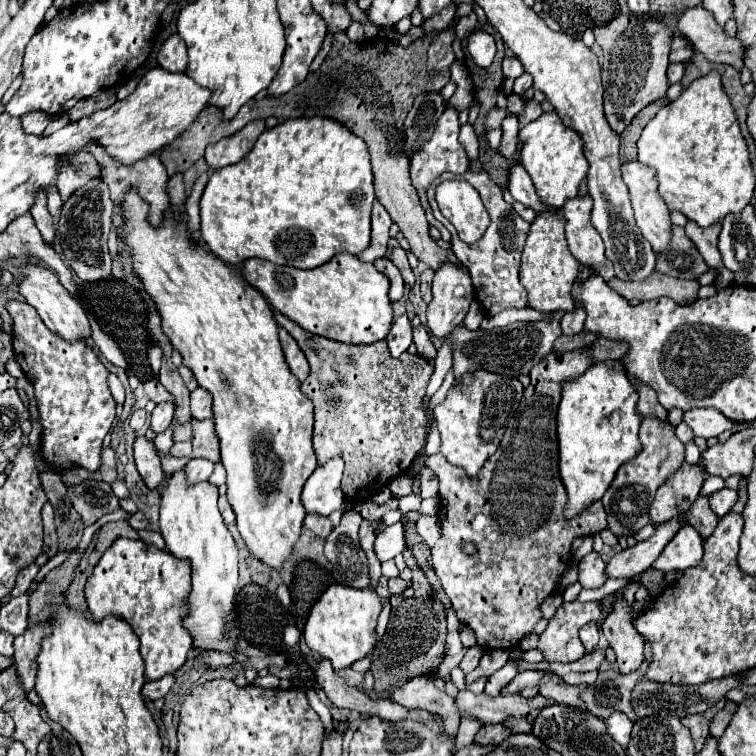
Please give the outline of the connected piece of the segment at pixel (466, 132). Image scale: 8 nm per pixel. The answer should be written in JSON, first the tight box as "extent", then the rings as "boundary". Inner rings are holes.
{"extent":[459,124,479,160],"boundary":[[[463,124],[463,126],[461,126],[459,140],[461,140],[461,144],[465,146],[469,160],[477,160],[477,148],[479,148],[479,140],[477,140],[477,134],[475,134],[475,130],[473,130],[473,126],[471,126],[471,124]]]}

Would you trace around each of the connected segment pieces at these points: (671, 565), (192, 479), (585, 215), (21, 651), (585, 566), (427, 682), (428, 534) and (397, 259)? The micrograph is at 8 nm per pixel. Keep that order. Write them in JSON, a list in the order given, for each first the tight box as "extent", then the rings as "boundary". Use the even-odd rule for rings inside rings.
[{"extent":[653,524,703,572],"boundary":[[[685,524],[663,548],[659,558],[653,562],[653,568],[661,572],[673,572],[673,570],[683,572],[687,568],[697,566],[701,556],[703,556],[703,538],[693,526]]]},{"extent":[183,458,213,484],"boundary":[[[191,458],[185,468],[183,468],[185,476],[187,476],[187,482],[189,484],[199,484],[199,482],[205,482],[211,472],[213,472],[213,462],[205,460],[205,458]]]},{"extent":[561,196,615,282],"boundary":[[[577,196],[565,202],[565,206],[561,208],[561,214],[567,220],[567,226],[565,226],[567,242],[569,242],[571,254],[583,266],[593,268],[605,282],[609,282],[615,278],[615,272],[613,272],[613,264],[609,264],[605,256],[605,246],[601,236],[597,234],[597,230],[589,220],[591,208],[593,208],[591,196],[583,196],[583,198]]]},{"extent":[13,626,49,692],"boundary":[[[33,626],[25,630],[21,636],[15,638],[15,654],[13,654],[13,668],[17,670],[17,676],[23,682],[23,688],[27,692],[35,686],[35,658],[41,648],[41,640],[49,634],[49,626]]]},{"extent":[579,552,605,588],"boundary":[[[589,552],[579,562],[579,582],[583,588],[601,588],[605,582],[605,562],[601,560],[599,552]]]},{"extent":[389,676,460,738],"boundary":[[[417,676],[403,686],[389,692],[389,700],[405,708],[421,708],[429,712],[441,712],[447,716],[444,734],[454,738],[460,725],[460,714],[455,700],[433,686],[433,676]]]},{"extent":[417,514,441,546],"boundary":[[[419,514],[419,520],[417,520],[417,532],[419,536],[429,544],[429,546],[435,546],[435,542],[439,540],[441,536],[441,522],[433,516],[427,516],[427,514]]]},{"extent":[387,238,415,288],"boundary":[[[391,238],[389,240],[389,250],[387,250],[387,258],[399,268],[399,272],[401,272],[401,276],[403,276],[403,280],[405,280],[405,284],[407,284],[407,288],[413,288],[415,286],[415,278],[413,278],[413,270],[411,270],[411,266],[409,266],[409,262],[407,262],[407,254],[405,254],[405,250],[399,246],[399,242],[395,240],[395,238]]]}]

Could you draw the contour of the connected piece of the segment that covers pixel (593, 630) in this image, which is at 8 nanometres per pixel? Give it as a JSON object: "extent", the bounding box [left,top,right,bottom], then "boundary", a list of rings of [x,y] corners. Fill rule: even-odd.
{"extent":[579,622,599,652],"boundary":[[[593,622],[593,624],[585,624],[585,626],[581,628],[581,632],[579,632],[581,642],[583,642],[583,646],[587,648],[587,652],[593,652],[593,650],[597,648],[597,642],[599,642],[597,628],[599,628],[599,626]]]}

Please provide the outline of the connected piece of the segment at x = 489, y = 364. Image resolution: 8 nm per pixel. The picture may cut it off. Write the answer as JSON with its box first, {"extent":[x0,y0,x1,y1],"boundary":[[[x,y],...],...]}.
{"extent":[447,312,563,382],"boundary":[[[557,312],[553,320],[527,322],[527,324],[515,322],[505,328],[493,328],[493,330],[481,330],[481,328],[469,330],[463,324],[453,328],[453,332],[447,336],[447,342],[453,348],[455,380],[461,382],[465,374],[475,374],[477,370],[487,370],[487,372],[503,374],[503,376],[513,376],[513,378],[521,374],[529,374],[529,370],[537,364],[537,360],[553,352],[553,344],[561,336],[561,328],[559,328],[561,316],[563,312]]]}

